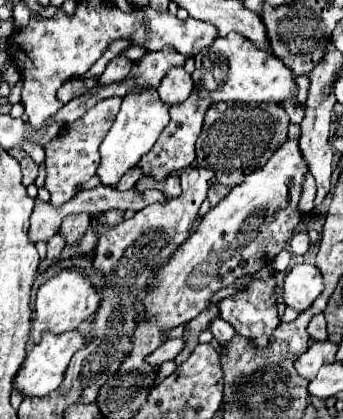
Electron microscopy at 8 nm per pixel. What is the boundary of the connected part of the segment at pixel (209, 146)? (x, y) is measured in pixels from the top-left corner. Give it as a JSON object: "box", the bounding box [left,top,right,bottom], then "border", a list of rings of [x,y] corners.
{"box":[196,102,290,186],"border":[[[216,102],[204,114],[204,126],[196,140],[196,164],[216,172],[220,184],[236,186],[286,142],[288,124],[290,118],[280,104]]]}

